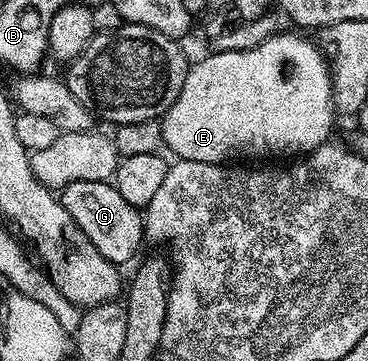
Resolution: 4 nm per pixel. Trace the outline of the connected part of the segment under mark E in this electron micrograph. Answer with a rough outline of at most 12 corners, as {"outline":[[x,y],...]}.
{"outline":[[277,32],[209,53],[162,115],[180,160],[307,156],[329,63]]}

